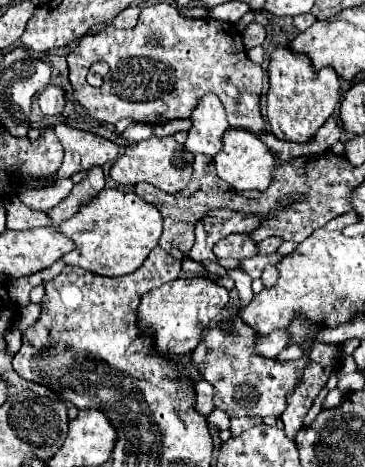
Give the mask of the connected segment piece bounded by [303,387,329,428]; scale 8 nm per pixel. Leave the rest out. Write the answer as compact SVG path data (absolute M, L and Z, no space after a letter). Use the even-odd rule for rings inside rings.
M324 387L324 389L322 389L322 391L320 391L320 393L318 394L318 397L316 397L312 407L310 408L310 410L308 411L307 415L304 418L303 427L306 428L306 427L310 426L310 424L313 422L313 420L318 415L318 413L321 411L322 403L325 399L326 395L328 394L328 392L329 391L327 390L326 387Z

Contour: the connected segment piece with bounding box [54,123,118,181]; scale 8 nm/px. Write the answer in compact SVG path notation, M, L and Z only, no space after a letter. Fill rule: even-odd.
M56 125L54 127L56 137L64 145L64 161L54 175L58 179L68 179L78 171L88 171L92 167L102 167L108 161L114 161L118 157L118 145L98 137L94 133L74 129L68 125Z

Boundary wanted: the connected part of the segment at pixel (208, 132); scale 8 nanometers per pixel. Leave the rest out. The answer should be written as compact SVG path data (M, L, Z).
M206 93L192 113L192 129L186 147L194 155L214 157L222 149L222 133L228 129L226 113L214 93Z

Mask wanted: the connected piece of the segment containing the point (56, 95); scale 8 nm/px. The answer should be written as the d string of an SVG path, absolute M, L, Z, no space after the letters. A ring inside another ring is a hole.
M48 85L40 97L38 97L38 103L40 103L40 109L44 115L58 115L62 113L64 109L64 93L60 87L54 87L54 85Z

